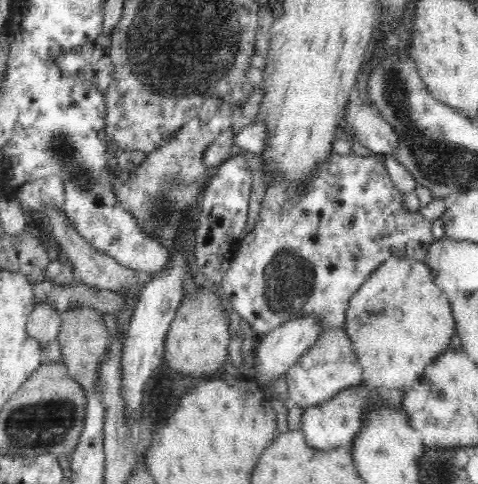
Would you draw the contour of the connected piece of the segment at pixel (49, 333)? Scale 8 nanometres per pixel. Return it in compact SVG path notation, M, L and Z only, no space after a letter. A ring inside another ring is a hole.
M48 302L34 304L26 324L26 332L30 338L34 338L40 345L46 347L57 339L60 327L60 312L54 305Z

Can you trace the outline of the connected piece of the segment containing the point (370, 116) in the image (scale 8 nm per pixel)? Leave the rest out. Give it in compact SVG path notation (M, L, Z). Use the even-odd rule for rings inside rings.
M359 100L350 102L345 108L343 120L362 146L380 156L396 154L398 141L395 130L372 105Z

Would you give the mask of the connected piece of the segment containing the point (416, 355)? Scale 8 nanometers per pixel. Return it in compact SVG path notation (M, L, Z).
M390 257L366 278L366 282L350 298L344 329L352 342L354 355L364 367L363 383L370 387L404 390L418 383L424 370L448 350L455 326L449 300L434 282L426 261Z

